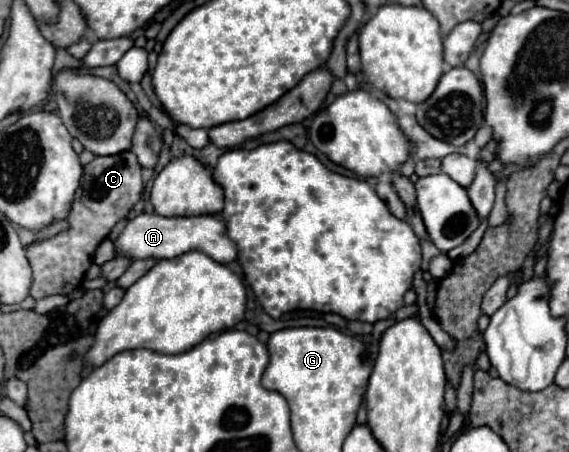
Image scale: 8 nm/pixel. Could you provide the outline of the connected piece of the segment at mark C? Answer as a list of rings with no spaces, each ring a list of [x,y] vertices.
[[[130,150],[114,156],[96,156],[90,164],[84,166],[82,184],[76,190],[76,198],[68,214],[70,230],[60,232],[52,240],[36,242],[26,248],[26,256],[32,266],[32,286],[30,286],[32,298],[70,294],[80,286],[84,272],[92,264],[92,256],[98,244],[110,234],[110,230],[118,220],[128,216],[132,206],[140,200],[140,194],[144,190],[140,172],[142,166],[138,164],[138,158]]]

